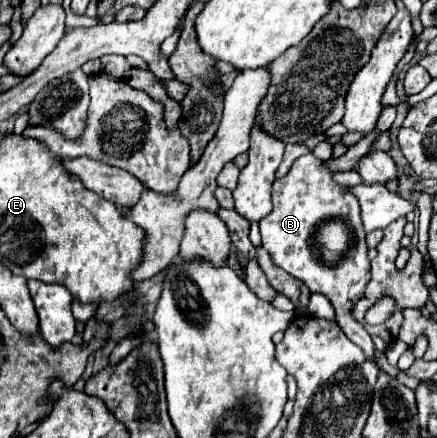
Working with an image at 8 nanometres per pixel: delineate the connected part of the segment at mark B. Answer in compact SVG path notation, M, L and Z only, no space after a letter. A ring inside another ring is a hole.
M314 154L300 156L290 172L276 180L272 186L272 212L260 220L260 234L262 234L262 248L272 256L272 262L292 274L294 278L302 280L310 292L322 292L328 296L328 300L334 304L336 310L336 324L340 324L342 332L362 348L364 356L372 360L378 370L382 372L380 364L374 356L374 342L370 334L364 330L364 326L356 320L352 320L352 304L364 296L364 288L370 280L370 262L366 258L366 242L364 242L364 230L360 224L360 206L358 200L348 192L346 186L338 186L330 180L330 170L324 168L324 162L318 160ZM328 220L340 220L344 222L354 236L352 246L346 250L344 256L340 256L334 264L324 262L322 258L314 256L314 234L316 230L328 222Z

